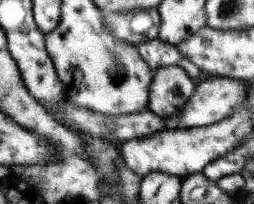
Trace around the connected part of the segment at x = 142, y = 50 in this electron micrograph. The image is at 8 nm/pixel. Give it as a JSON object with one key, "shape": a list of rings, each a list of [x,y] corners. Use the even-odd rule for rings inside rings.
{"shape":[[[159,38],[151,39],[136,46],[138,54],[153,71],[161,67],[183,67],[195,81],[200,77],[201,69],[179,52],[173,44],[162,42]]]}

